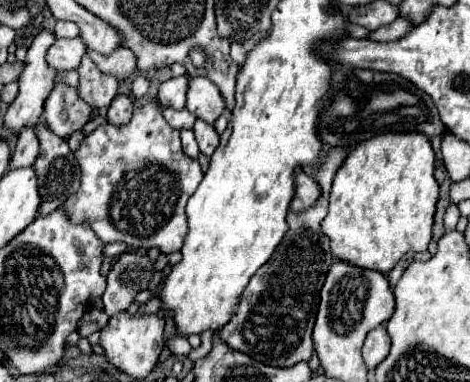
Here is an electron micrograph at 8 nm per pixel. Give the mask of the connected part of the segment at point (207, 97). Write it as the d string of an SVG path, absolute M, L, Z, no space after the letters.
M202 76L190 78L190 86L188 86L188 102L186 108L196 114L196 118L214 124L222 112L226 110L226 102L222 100L222 94L218 92L218 86Z

